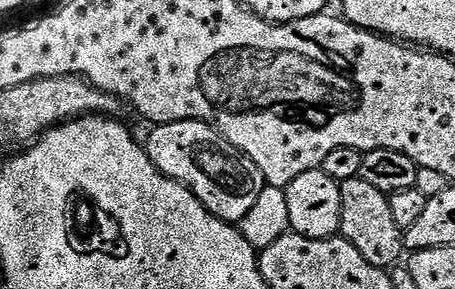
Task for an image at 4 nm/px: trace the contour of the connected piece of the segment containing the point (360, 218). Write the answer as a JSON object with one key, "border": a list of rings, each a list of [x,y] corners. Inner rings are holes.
{"border":[[[350,179],[339,184],[341,189],[341,225],[339,226],[339,235],[369,265],[390,269],[404,258],[405,248],[403,246],[403,233],[405,228],[397,225],[397,220],[393,217],[393,205],[391,196],[381,193],[381,189],[369,185],[369,181],[364,179]],[[401,258],[401,259],[399,259]]]}

